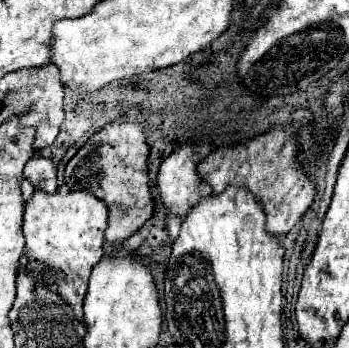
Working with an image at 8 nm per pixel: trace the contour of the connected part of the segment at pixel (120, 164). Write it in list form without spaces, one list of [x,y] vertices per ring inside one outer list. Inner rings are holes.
[[[112,123],[98,131],[88,143],[68,161],[64,181],[70,189],[84,189],[98,195],[110,209],[104,247],[122,243],[136,233],[154,213],[154,203],[148,185],[148,143],[144,131],[136,123]]]

